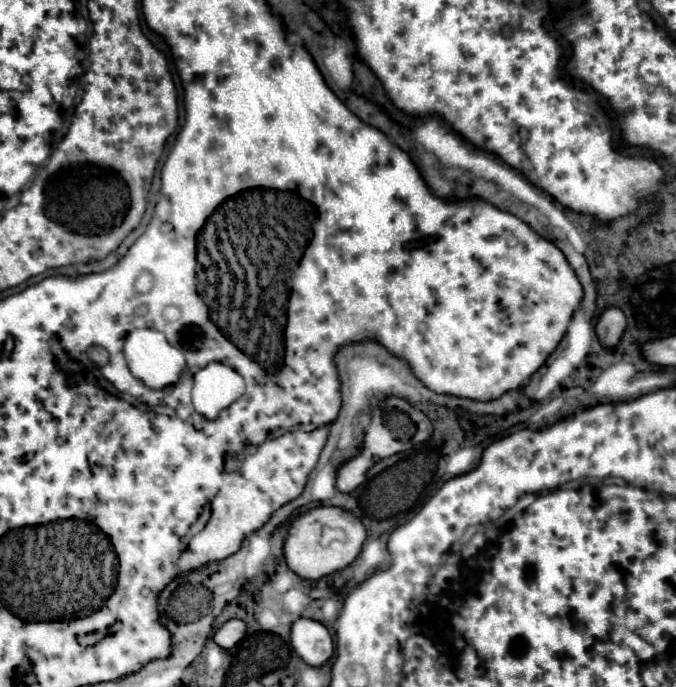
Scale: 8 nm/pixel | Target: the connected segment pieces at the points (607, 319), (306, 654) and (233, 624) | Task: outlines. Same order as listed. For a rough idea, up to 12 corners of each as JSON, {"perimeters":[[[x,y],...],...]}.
{"perimeters":[[[606,309],[596,325],[602,347],[612,349],[622,339],[626,317]],[[312,619],[292,625],[292,647],[310,665],[334,655],[328,629]],[[230,619],[216,631],[214,641],[232,649],[244,635],[246,623]]]}

